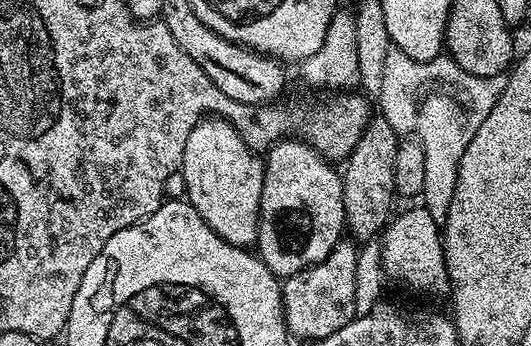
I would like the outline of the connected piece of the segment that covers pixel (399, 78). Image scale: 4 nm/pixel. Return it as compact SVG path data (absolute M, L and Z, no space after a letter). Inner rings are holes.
M392 44L389 51L386 53L386 64L382 71L382 90L378 95L380 101L379 113L389 122L390 127L396 130L400 136L414 136L422 144L422 148L426 152L426 176L424 177L424 192L422 195L422 205L428 209L430 215L439 224L443 224L446 216L450 212L450 204L454 200L454 188L458 184L458 166L462 160L462 152L466 152L466 147L470 144L470 140L474 136L474 132L478 132L478 128L482 128L482 123L486 121L486 116L490 116L494 104L498 104L498 96L502 96L502 92L508 83L507 77L504 74L498 76L474 76L470 72L466 72L457 62L450 56L444 58L428 58L423 62L420 58L411 58L406 51L403 50L403 45Z

